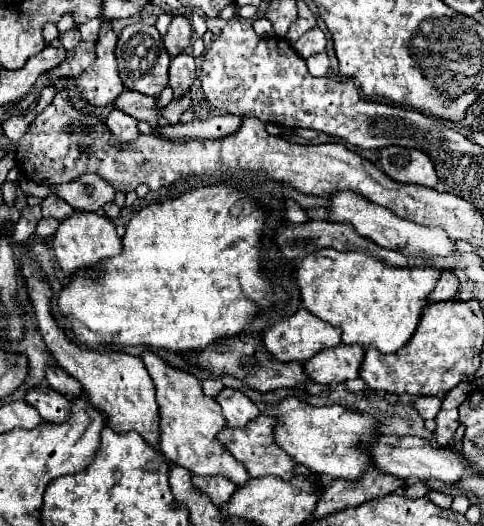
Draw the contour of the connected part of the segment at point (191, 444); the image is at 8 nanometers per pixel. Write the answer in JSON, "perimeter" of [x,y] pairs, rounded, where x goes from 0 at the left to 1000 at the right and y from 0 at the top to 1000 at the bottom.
{"perimeter":[[[300,663],[291,675],[291,686],[300,690],[320,743],[324,743],[324,770],[329,770],[329,854],[333,861],[362,884],[374,884],[390,892],[399,903],[465,903],[469,911],[486,914],[494,926],[514,914],[510,892],[494,884],[461,846],[444,838],[444,823],[465,808],[452,770],[440,762],[440,755],[428,755],[415,740],[415,724],[382,705],[370,705],[353,698],[345,686],[337,686],[316,667]]]}

